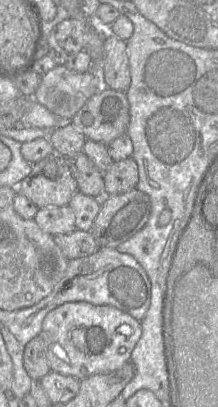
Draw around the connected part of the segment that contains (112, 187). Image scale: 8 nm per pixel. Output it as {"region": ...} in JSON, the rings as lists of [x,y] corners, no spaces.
{"region":[[[132,157],[114,161],[104,173],[104,194],[125,193],[137,187],[139,180],[138,165]]]}

